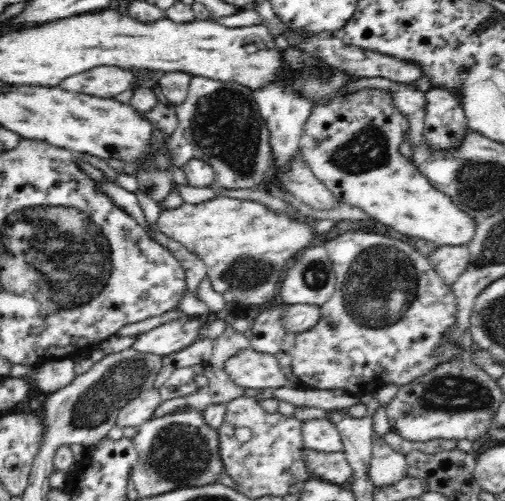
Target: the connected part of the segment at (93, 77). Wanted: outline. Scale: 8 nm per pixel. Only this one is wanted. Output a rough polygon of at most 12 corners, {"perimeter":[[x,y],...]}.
{"perimeter":[[95,66],[62,90],[114,99],[134,89],[136,71]]}

